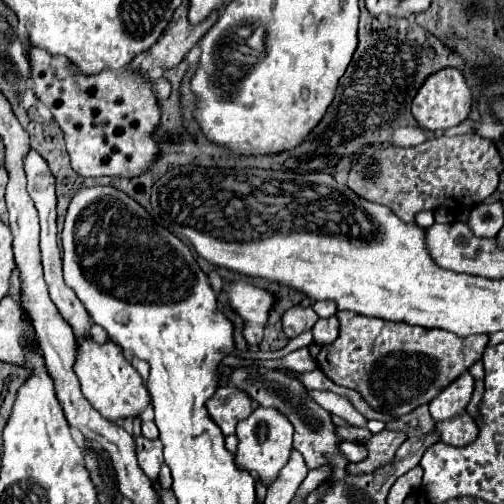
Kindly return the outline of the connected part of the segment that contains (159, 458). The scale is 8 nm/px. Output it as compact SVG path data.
M145 436L137 438L137 460L141 470L151 478L159 478L159 470L163 466L163 444L161 440L147 440Z

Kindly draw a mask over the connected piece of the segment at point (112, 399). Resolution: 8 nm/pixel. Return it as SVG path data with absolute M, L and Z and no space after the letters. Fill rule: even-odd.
M91 338L81 340L79 342L79 356L77 356L77 362L75 362L75 372L77 372L77 378L81 382L81 390L83 390L85 398L109 422L137 418L147 410L147 406L151 402L151 396L147 392L143 378L131 366L131 362L127 362L123 358L121 348L113 342L97 344Z

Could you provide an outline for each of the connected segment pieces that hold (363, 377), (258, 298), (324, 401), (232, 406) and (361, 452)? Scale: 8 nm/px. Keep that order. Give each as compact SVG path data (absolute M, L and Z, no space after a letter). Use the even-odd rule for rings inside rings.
M337 310L339 320L339 338L333 344L321 346L317 360L319 370L331 378L339 386L347 386L357 390L363 400L379 412L387 412L391 416L405 416L415 408L429 404L449 382L457 380L463 372L467 372L473 364L477 364L489 344L489 336L453 336L453 332L445 332L441 328L417 328L411 324L389 324L385 320L367 318L355 312Z
M225 284L227 302L245 320L245 340L249 346L259 346L263 340L267 312L273 304L273 294L251 284Z
M309 391L310 396L319 404L323 406L325 410L329 410L331 414L337 414L341 416L345 422L349 422L351 426L367 426L367 418L363 418L347 398L343 396L337 396L330 391Z
M225 386L213 394L213 398L207 402L207 410L221 432L229 436L235 434L237 422L245 420L245 416L253 412L253 400L249 400L249 394L241 392L241 388Z
M341 442L337 448L339 448L339 452L341 452L347 460L351 460L351 462L363 460L363 458L367 456L367 450L365 450L365 446L363 446L363 444L355 444L355 442Z

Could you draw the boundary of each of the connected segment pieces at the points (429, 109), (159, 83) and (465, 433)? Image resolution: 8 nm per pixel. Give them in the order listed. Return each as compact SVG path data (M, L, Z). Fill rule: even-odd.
M441 68L441 72L433 72L433 76L427 76L425 84L419 88L411 104L411 112L419 126L431 132L459 126L469 116L469 108L471 108L471 90L467 88L465 78L461 72L457 72L457 68Z
M162 77L153 81L153 90L156 94L158 101L161 102L169 98L172 92L172 87L170 82Z
M461 414L453 420L439 422L435 430L439 438L451 446L465 446L477 438L477 424L469 418L469 414Z

